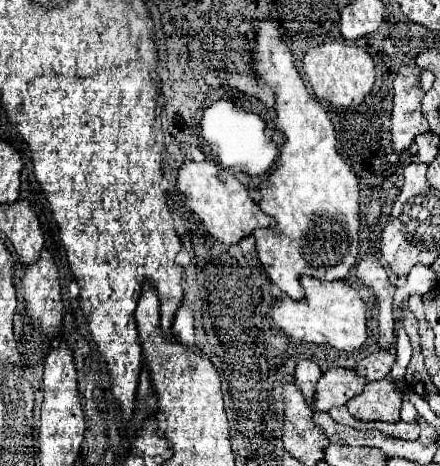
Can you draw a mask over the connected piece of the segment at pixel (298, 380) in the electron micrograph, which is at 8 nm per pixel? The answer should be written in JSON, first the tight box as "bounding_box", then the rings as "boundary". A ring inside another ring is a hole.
{"bounding_box":[294,359,322,401],"boundary":[[[310,359],[298,361],[296,371],[294,371],[294,383],[298,385],[298,389],[302,391],[306,401],[314,397],[314,383],[318,381],[320,375],[322,375],[322,371],[314,361],[310,361]]]}

